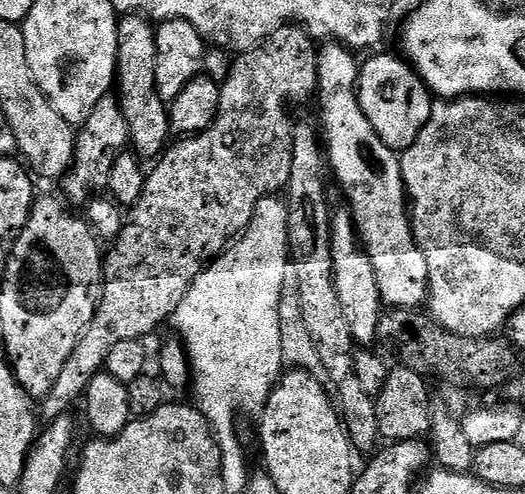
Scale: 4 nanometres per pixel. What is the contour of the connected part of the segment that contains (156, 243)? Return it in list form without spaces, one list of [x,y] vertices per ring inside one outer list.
[[[286,25],[277,28],[268,38],[264,39],[255,48],[247,52],[239,53],[227,74],[225,80],[221,81],[220,106],[217,110],[217,116],[213,122],[206,128],[205,132],[199,132],[197,136],[188,136],[171,143],[153,165],[154,169],[149,169],[146,177],[146,185],[140,194],[140,198],[125,213],[124,223],[119,234],[109,245],[108,251],[104,256],[104,267],[102,270],[102,294],[98,302],[96,314],[93,315],[92,322],[82,332],[72,354],[65,360],[64,369],[60,372],[60,377],[56,380],[56,385],[41,403],[40,416],[45,419],[45,423],[51,423],[58,416],[69,413],[73,407],[72,404],[85,395],[87,387],[91,384],[92,378],[97,376],[105,367],[108,353],[117,345],[117,343],[128,342],[132,340],[145,339],[146,335],[158,329],[165,321],[166,323],[173,317],[176,306],[180,304],[188,294],[192,282],[201,274],[203,268],[211,262],[217,261],[222,253],[235,243],[251,227],[255,219],[254,211],[258,208],[258,203],[265,196],[270,196],[273,192],[280,193],[287,187],[289,175],[292,171],[292,134],[294,133],[294,124],[288,118],[288,104],[302,104],[315,97],[319,80],[318,54],[320,48],[312,39],[310,33],[301,25]]]

